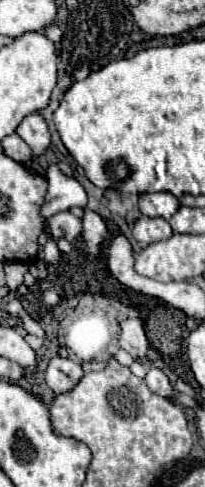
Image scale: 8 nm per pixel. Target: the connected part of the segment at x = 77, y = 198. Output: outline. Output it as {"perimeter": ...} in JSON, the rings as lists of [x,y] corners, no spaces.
{"perimeter":[[[47,168],[47,180],[49,180],[49,190],[45,196],[43,204],[43,218],[49,218],[51,214],[57,214],[61,210],[69,210],[73,206],[85,208],[87,204],[87,194],[85,188],[75,182],[73,178],[65,176],[63,172],[57,172],[59,168]]]}

